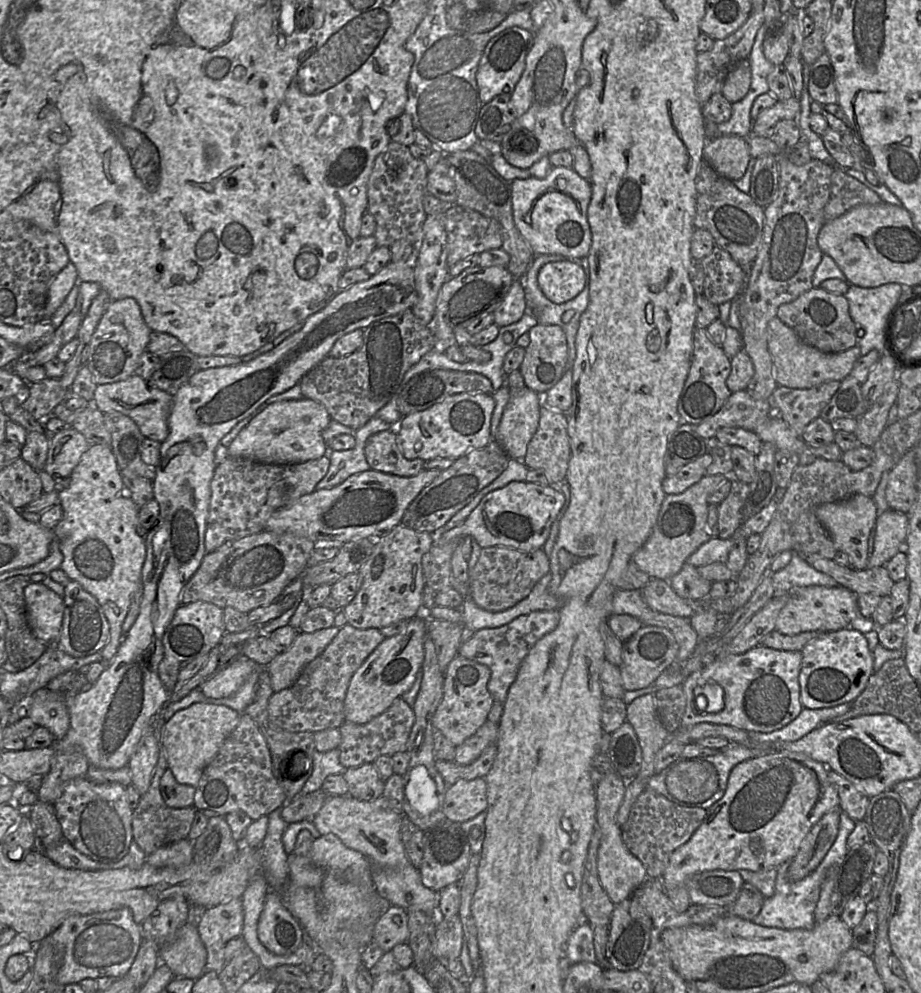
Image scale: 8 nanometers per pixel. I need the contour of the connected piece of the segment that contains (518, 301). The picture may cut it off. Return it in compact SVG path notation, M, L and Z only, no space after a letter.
M514 279L506 296L494 311L494 321L499 327L513 324L527 312L523 279Z

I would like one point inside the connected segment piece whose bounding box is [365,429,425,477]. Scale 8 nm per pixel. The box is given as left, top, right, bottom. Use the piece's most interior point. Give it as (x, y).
(383, 453)

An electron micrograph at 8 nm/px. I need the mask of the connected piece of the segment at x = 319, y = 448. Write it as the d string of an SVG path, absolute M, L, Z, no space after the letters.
M308 398L273 403L238 434L228 448L229 455L276 465L296 464L319 459L331 451L322 436L322 431L331 420L331 416L322 404Z

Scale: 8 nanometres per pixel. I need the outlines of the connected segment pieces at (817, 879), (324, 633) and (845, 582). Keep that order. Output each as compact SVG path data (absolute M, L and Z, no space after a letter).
M841 812L839 830L835 842L818 867L805 878L798 881L789 880L787 872L791 861L786 861L778 866L775 892L773 896L764 899L760 912L752 919L752 921L758 925L781 929L813 928L815 925L814 910L820 898L821 885L829 874L829 869L840 865L846 856L848 852L847 838L854 830L855 824L855 820L850 818L846 813Z
M338 627L321 629L313 633L299 632L287 651L279 653L268 666L271 687L280 692L291 687L303 669L332 642Z
M798 554L810 566L831 576L839 585L856 594L873 593L882 597L889 595L894 585L884 566L855 570L841 566L820 554Z

